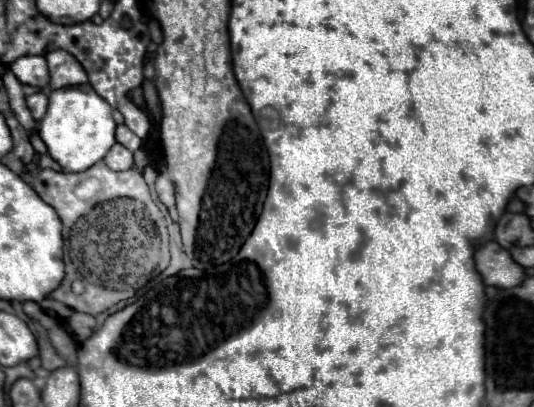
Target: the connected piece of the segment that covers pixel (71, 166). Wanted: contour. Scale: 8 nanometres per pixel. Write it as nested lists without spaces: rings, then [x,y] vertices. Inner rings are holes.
[[[90,84],[50,92],[46,116],[38,122],[38,132],[48,154],[62,166],[64,172],[84,172],[100,162],[116,142],[114,130],[116,122],[112,118],[110,104],[106,104],[106,100],[102,100]]]

